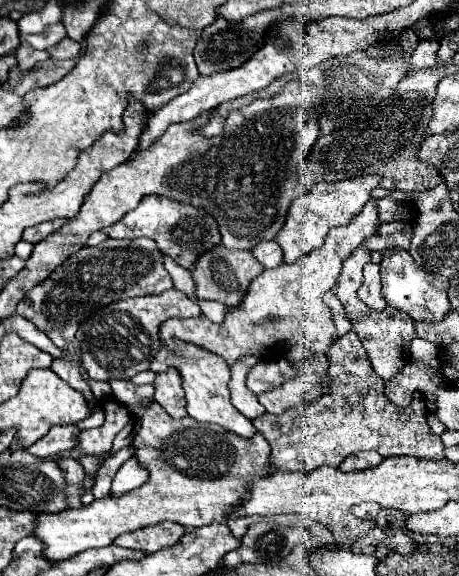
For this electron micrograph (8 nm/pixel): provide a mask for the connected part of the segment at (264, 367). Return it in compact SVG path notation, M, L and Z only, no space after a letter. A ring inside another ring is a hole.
M284 358L270 362L262 360L248 372L246 386L252 392L260 394L260 392L266 392L266 390L282 386L284 382L292 380L294 376L296 376L294 368Z

